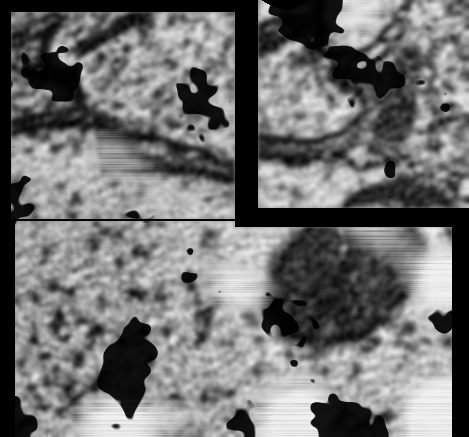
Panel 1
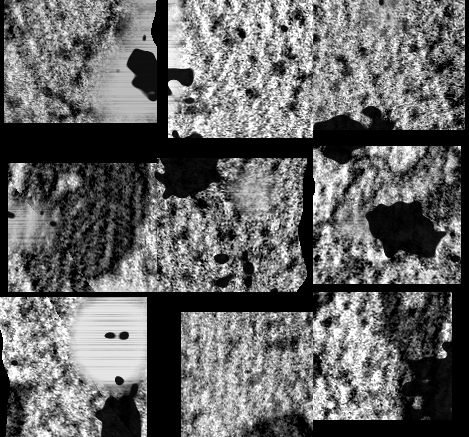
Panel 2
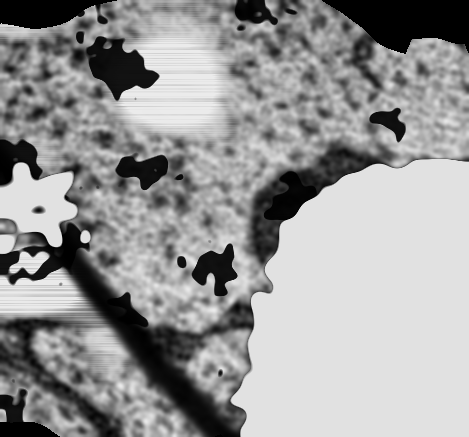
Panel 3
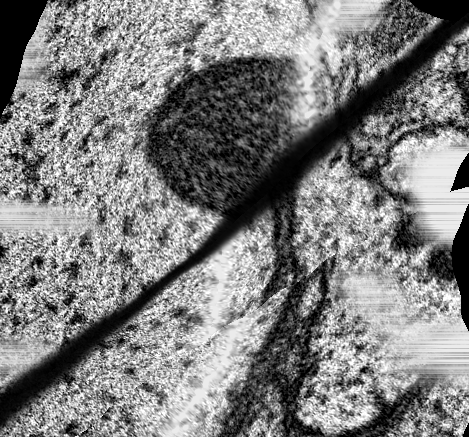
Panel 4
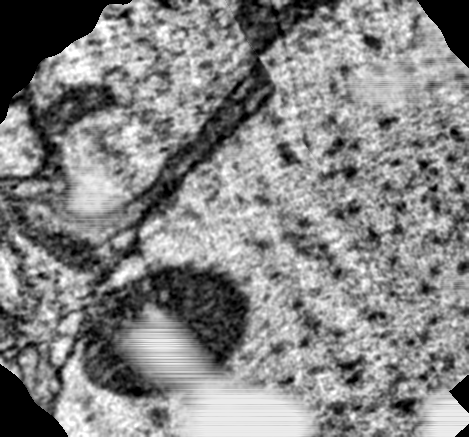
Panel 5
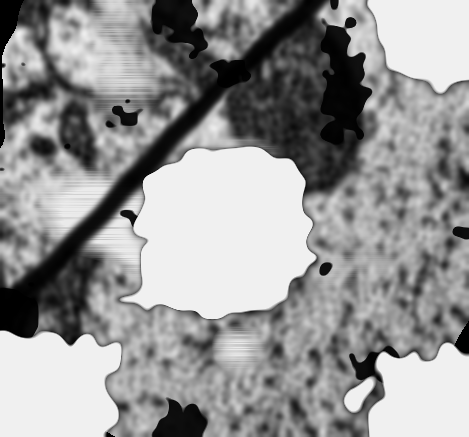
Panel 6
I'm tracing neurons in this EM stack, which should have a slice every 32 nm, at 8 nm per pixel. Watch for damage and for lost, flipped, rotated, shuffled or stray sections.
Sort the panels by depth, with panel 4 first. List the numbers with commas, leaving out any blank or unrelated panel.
4, 6, 1, 3, 5, 2

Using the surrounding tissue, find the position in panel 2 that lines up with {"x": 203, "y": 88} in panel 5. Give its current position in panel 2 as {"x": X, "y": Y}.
{"x": 375, "y": 407}

